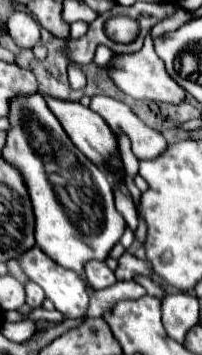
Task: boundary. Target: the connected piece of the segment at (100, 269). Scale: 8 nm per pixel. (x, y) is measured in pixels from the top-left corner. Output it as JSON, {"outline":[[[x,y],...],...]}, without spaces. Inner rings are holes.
{"outline":[[[98,260],[86,262],[84,272],[86,272],[86,278],[88,278],[88,282],[90,282],[90,286],[92,286],[94,290],[108,288],[108,286],[112,286],[112,284],[116,282],[116,276],[114,276],[114,272],[106,266],[106,262],[98,262]]]}

